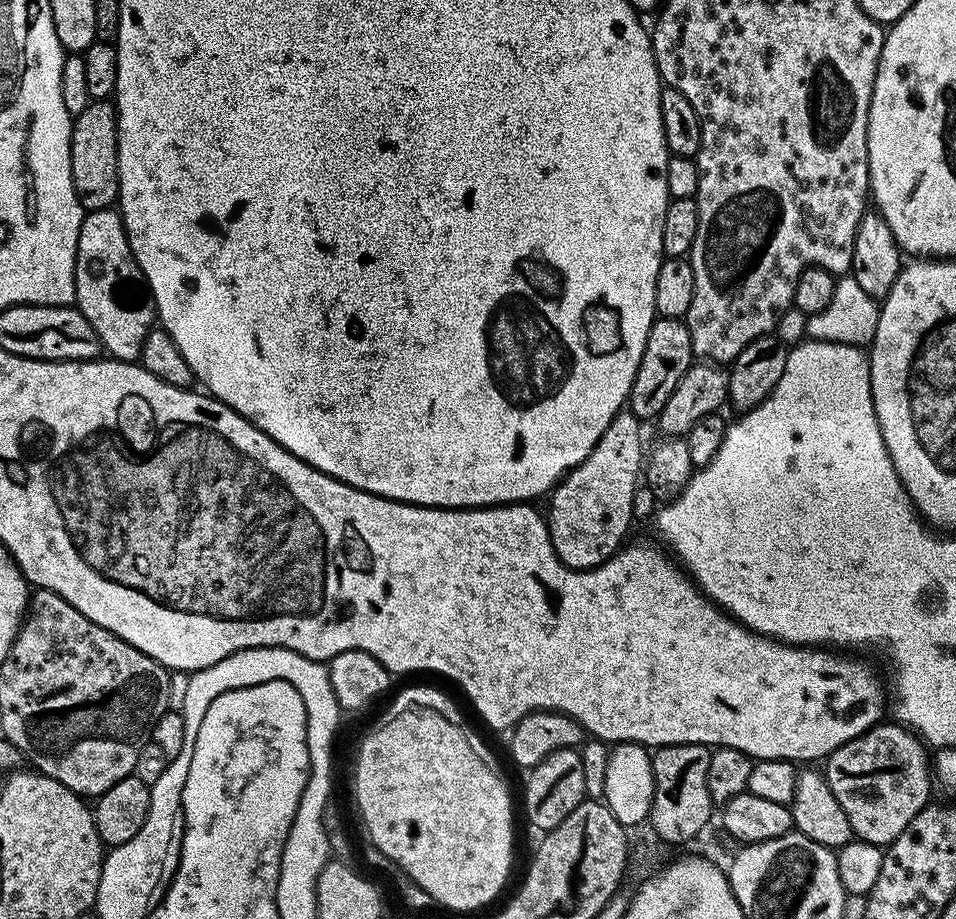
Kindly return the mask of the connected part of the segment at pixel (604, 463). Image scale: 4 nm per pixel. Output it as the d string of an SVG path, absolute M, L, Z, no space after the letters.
M621 410L612 419L602 438L598 438L594 450L590 450L588 457L552 489L550 493L552 501L548 504L548 512L546 508L548 537L558 558L567 568L577 568L579 572L585 572L588 568L605 564L629 539L627 538L628 527L632 524L632 511L636 508L636 487L641 487L642 469L646 463L646 448L644 450L640 428L642 428L642 422L635 414Z

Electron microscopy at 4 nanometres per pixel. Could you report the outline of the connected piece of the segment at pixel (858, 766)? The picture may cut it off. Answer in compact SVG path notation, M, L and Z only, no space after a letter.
M881 722L874 725L869 732L863 732L858 738L838 746L832 755L827 757L826 769L827 782L834 798L846 812L852 827L852 834L855 839L862 840L866 844L879 844L887 846L910 826L912 819L928 807L934 787L933 761L930 759L929 749L923 740L910 728L905 728L899 722Z

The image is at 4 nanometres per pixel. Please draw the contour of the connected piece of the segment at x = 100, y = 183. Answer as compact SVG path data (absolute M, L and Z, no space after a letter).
M111 99L92 100L72 121L70 170L74 190L85 213L113 207L120 198L118 174L118 138L116 137L116 105Z

